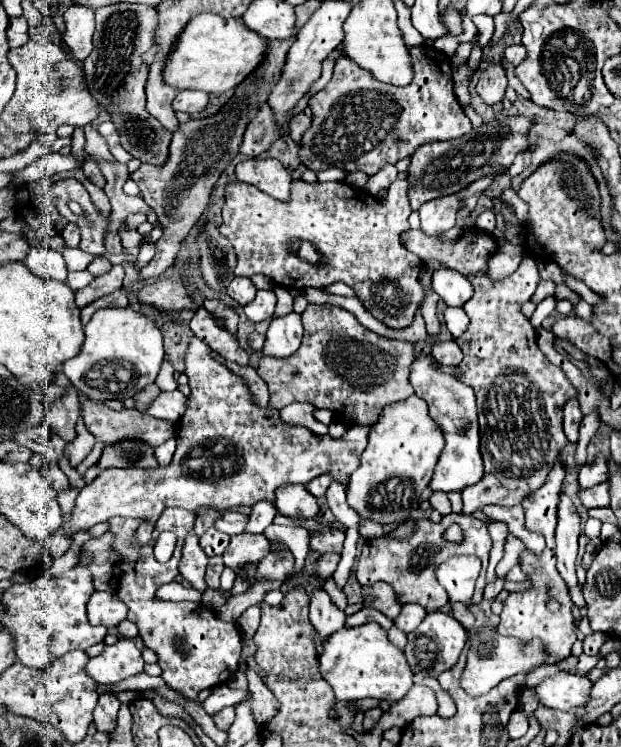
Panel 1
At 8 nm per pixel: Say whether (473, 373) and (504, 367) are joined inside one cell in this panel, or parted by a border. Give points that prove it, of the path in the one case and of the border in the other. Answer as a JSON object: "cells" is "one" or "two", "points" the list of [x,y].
{"cells":"one","points":[[487,369]]}

